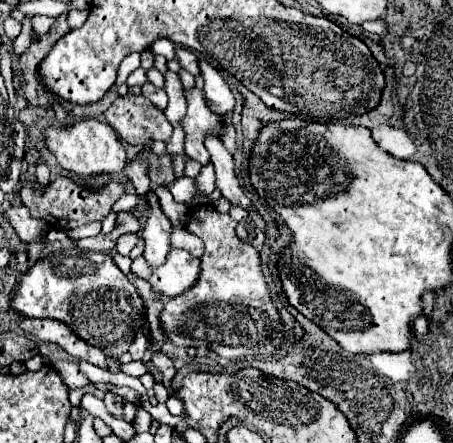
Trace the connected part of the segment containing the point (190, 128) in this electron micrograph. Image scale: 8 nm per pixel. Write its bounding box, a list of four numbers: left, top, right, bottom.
[180,88,222,164]

